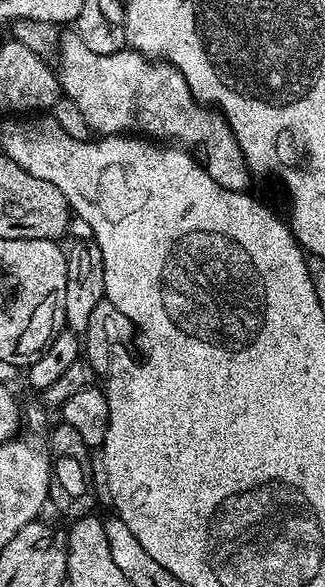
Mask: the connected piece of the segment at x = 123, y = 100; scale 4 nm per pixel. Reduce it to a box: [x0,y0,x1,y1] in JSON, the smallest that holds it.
[57,33,249,192]

